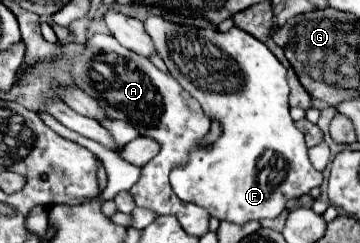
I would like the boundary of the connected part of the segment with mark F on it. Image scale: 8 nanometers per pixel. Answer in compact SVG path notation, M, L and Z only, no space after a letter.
M148 17L144 27L148 29L148 35L152 37L170 75L202 105L210 119L218 119L222 123L224 131L222 137L206 151L194 151L184 167L176 167L172 171L170 185L182 201L204 207L210 217L216 217L218 221L232 221L240 225L252 219L274 219L286 209L290 199L310 193L310 189L322 185L322 173L310 165L304 135L296 129L290 117L290 87L286 81L286 67L262 41L238 27L232 27L228 33L218 33L212 27L190 29L174 25L162 17Z

